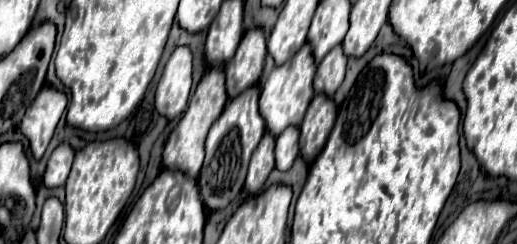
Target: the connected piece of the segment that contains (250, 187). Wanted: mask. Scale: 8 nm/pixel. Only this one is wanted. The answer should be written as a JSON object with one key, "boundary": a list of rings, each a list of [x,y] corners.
{"boundary":[[[265,132],[261,144],[253,152],[247,182],[245,182],[245,188],[251,196],[263,192],[263,186],[273,168],[275,168],[275,138],[269,132]]]}

